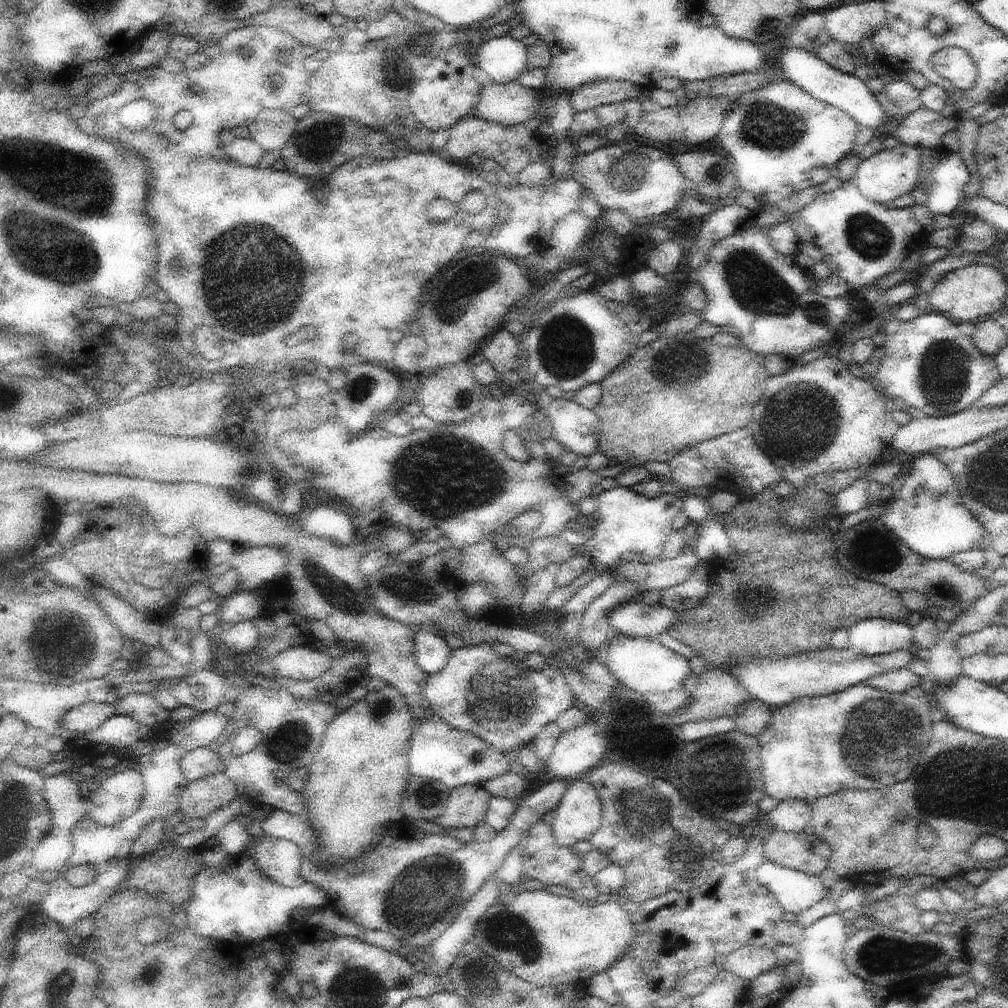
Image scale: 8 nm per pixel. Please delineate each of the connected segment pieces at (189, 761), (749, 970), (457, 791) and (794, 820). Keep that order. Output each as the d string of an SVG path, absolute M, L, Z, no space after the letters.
M215 746L195 748L181 760L182 774L184 774L188 782L194 782L219 772L226 772L226 768L226 762L218 754Z
M773 944L764 947L746 945L728 955L724 969L750 984L760 975L774 970L777 967L776 959Z
M466 784L451 790L446 810L442 816L429 820L448 828L471 828L484 820L493 796L483 787Z
M789 798L780 802L775 809L763 817L776 829L796 834L805 830L810 822L811 814L811 805L800 799Z

